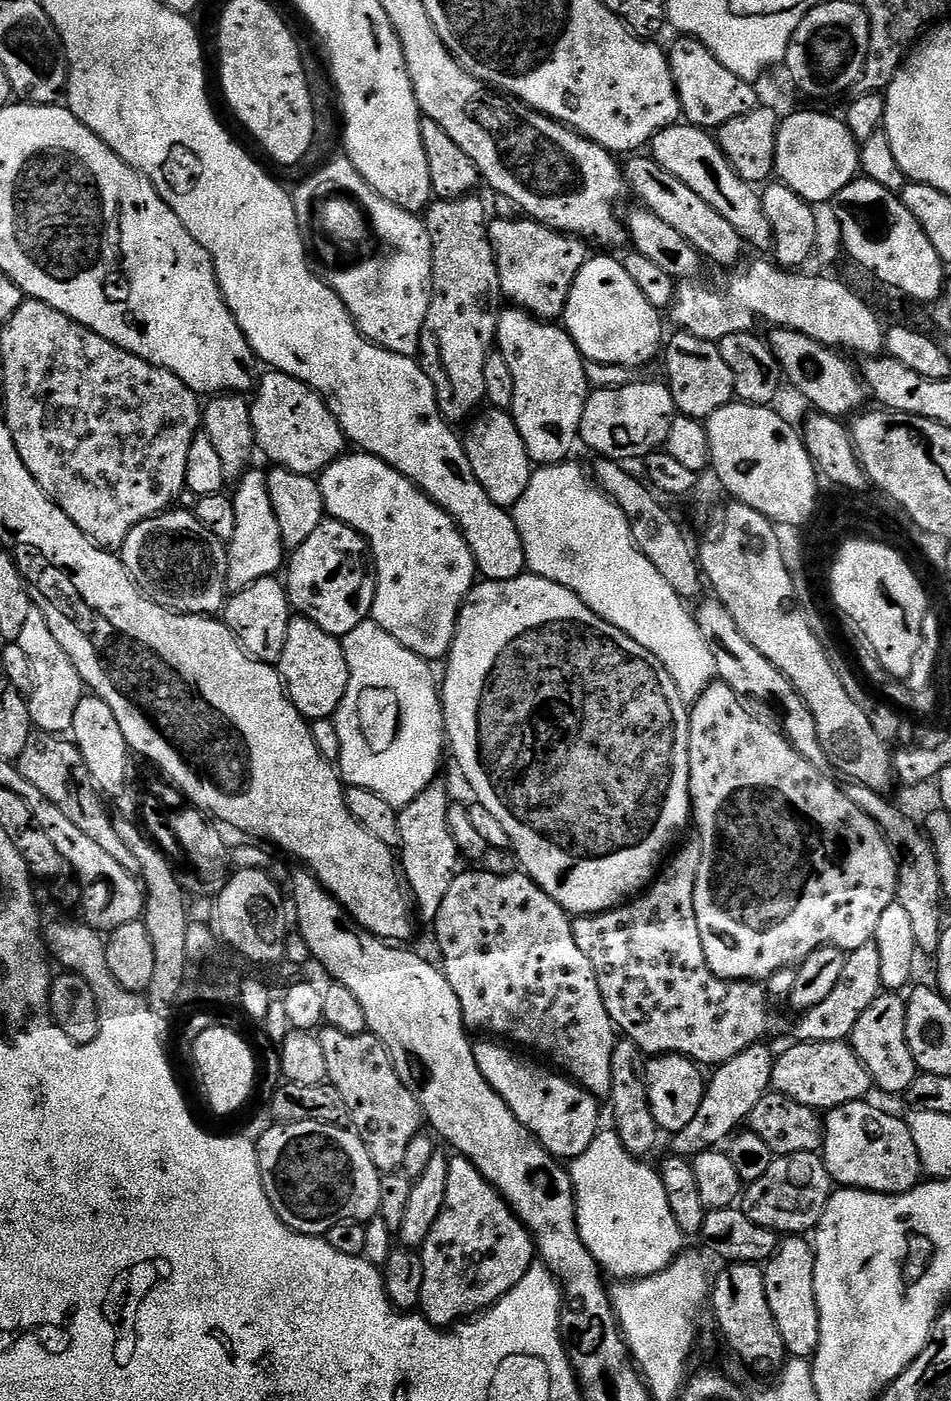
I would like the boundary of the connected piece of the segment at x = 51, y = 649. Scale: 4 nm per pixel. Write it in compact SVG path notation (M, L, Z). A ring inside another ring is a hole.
M33 604L29 616L26 617L22 633L16 641L26 656L30 658L33 673L33 690L30 694L29 708L33 725L41 732L52 735L63 735L69 733L74 722L74 713L78 710L78 703L86 694L86 685L77 667L62 650L62 645L55 638L54 632L40 607Z

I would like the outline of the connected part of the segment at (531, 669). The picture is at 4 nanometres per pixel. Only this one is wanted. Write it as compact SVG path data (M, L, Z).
M531 574L509 580L484 580L473 587L460 607L452 648L446 657L447 664L444 680L442 676L442 703L450 752L456 755L456 764L476 795L473 796L475 803L486 806L486 810L502 822L511 851L516 851L520 859L519 867L547 896L561 904L565 912L576 916L609 912L647 889L657 875L656 863L664 847L675 838L676 832L682 831L687 824L689 827L692 814L692 799L688 793L690 708L682 694L678 694L678 686L674 686L674 678L670 678L666 666L662 666L662 662L654 658L646 646L638 646L630 634L606 622L606 618L598 618L598 614L594 614L594 610L590 610L578 594L566 590L566 586L558 586L558 582Z

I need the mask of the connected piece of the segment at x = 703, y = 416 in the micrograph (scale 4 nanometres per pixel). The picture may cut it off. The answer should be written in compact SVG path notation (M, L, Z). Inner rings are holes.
M683 330L673 333L663 345L662 360L664 356L664 368L668 371L666 383L672 391L676 411L682 416L707 421L708 417L713 416L722 406L733 403L736 395L734 374L730 374L730 366L726 366L722 358L719 343L698 338Z

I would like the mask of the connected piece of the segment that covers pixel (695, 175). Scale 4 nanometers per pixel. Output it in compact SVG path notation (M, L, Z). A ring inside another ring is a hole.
M677 122L669 128L652 135L650 141L650 155L652 159L662 166L662 170L670 170L678 182L686 182L698 198L710 202L734 230L744 239L745 245L767 249L772 239L772 232L768 228L768 219L762 210L760 192L753 185L747 184L740 176L736 175L734 166L726 158L720 148L715 135L711 131L697 128L694 124Z

